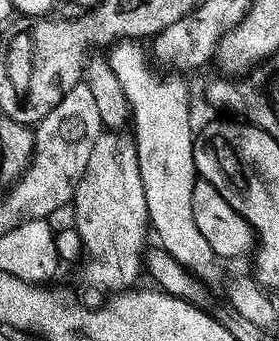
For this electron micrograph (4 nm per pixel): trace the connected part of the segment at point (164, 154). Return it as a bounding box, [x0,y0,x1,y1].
[108,40,216,280]

